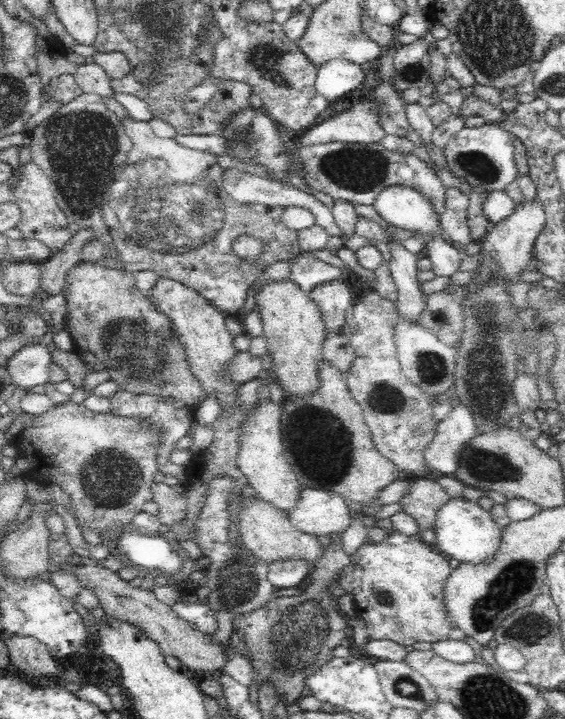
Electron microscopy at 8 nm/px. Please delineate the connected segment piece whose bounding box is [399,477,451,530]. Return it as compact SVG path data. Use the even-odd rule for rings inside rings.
M420 477L409 479L408 489L399 504L415 518L419 530L428 530L434 527L438 508L450 498L437 481Z

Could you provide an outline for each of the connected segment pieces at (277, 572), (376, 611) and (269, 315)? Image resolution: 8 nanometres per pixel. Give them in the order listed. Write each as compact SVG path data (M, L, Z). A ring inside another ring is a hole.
M298 559L277 561L269 565L268 579L276 590L296 589L312 569L313 564Z
M388 526L388 534L380 544L362 543L350 559L351 564L339 575L339 587L354 596L360 606L356 612L366 620L371 640L392 641L406 647L416 642L467 638L447 616L443 589L453 569L434 546Z
M292 279L263 284L254 300L258 305L263 336L267 342L267 352L270 352L270 356L273 358L272 371L277 376L276 380L291 396L312 394L314 390L319 388L319 364L323 362L322 342L327 334L318 305L309 297L309 293L303 291Z

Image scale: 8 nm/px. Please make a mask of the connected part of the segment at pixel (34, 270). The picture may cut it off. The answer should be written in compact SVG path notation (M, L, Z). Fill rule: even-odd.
M11 262L3 268L1 281L7 292L32 298L41 282L41 270L33 262Z

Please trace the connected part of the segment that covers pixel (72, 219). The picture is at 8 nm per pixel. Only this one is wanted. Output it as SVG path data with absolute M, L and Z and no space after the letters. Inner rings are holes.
M83 93L71 102L64 104L56 114L52 114L40 126L29 134L30 151L32 151L31 162L42 168L44 175L50 179L55 188L55 197L62 211L66 214L69 223L76 223L80 230L91 230L91 240L102 241L102 259L113 259L117 257L118 249L114 246L110 230L103 220L102 194L106 186L112 182L114 170L126 162L133 142L127 136L121 120L115 112L109 109L105 100L96 94Z

